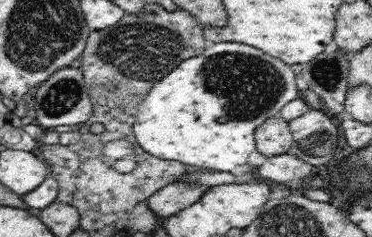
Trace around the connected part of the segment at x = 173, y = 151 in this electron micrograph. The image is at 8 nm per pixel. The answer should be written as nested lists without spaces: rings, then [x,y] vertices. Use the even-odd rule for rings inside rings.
[[[217,42],[210,43],[206,50],[200,55],[187,58],[182,61],[174,70],[171,70],[160,82],[154,84],[146,95],[146,100],[139,105],[135,116],[133,133],[137,143],[146,151],[146,153],[160,158],[161,160],[173,160],[182,162],[192,169],[210,171],[210,172],[228,172],[231,173],[236,167],[247,164],[250,154],[257,150],[255,147],[255,130],[267,118],[278,117],[281,108],[291,100],[298,98],[298,89],[296,88],[296,75],[292,71],[292,66],[286,64],[262,50],[256,50],[253,46],[247,44],[238,44],[238,42]],[[220,116],[238,116],[238,120],[220,120]]]

